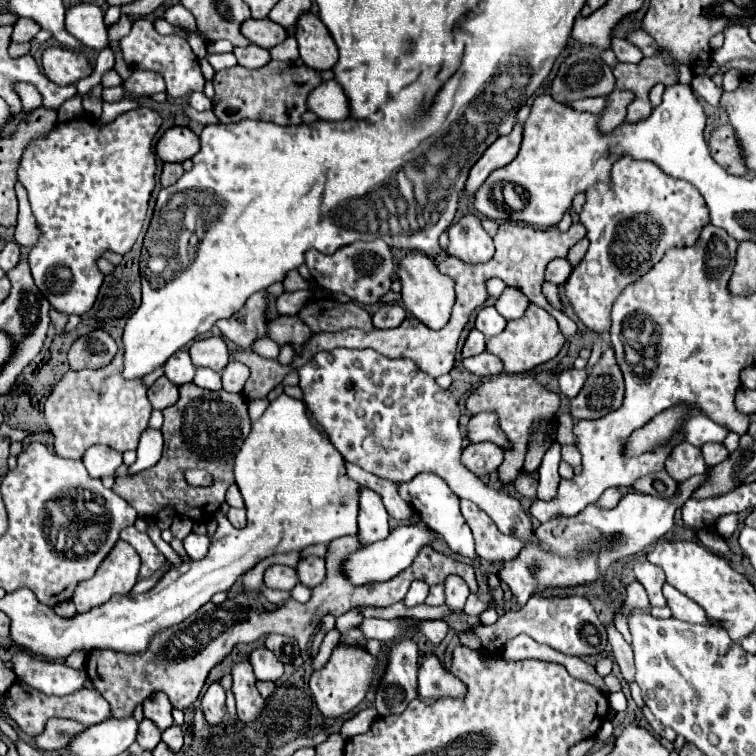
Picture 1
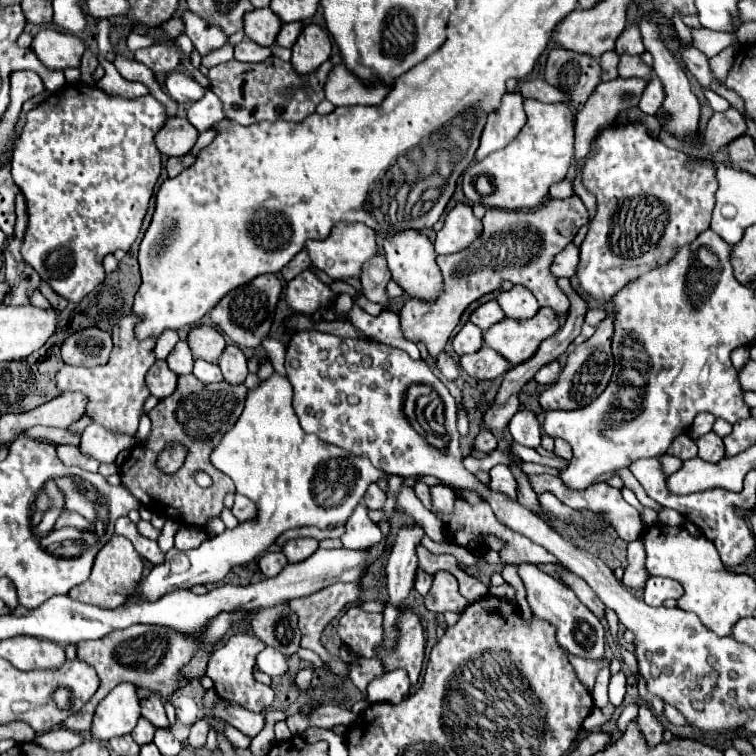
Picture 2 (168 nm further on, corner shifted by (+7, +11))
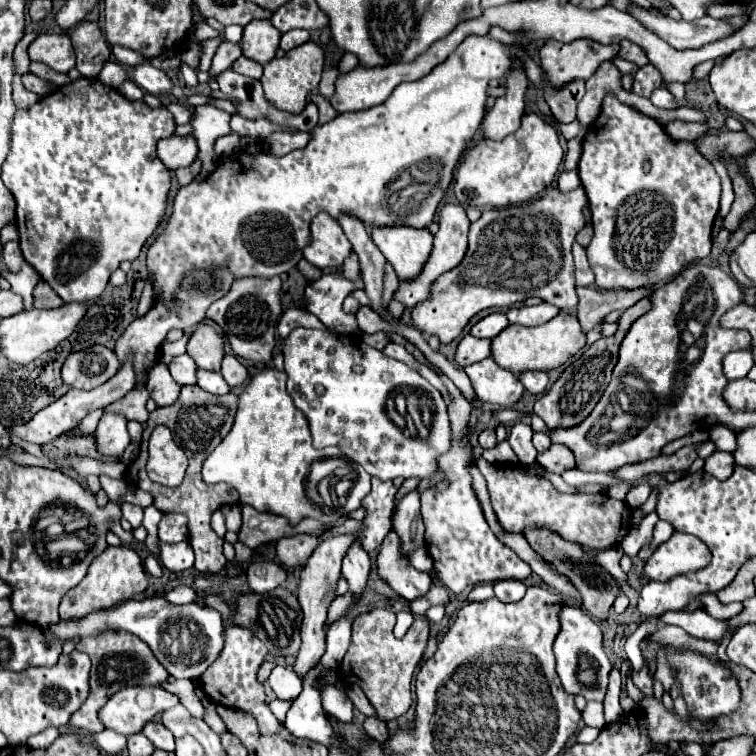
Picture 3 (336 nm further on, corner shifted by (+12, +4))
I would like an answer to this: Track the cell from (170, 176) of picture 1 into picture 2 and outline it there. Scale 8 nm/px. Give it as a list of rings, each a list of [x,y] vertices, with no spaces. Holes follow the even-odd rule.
[[[183,155],[183,157],[169,157],[167,159],[167,165],[165,165],[165,169],[167,169],[167,175],[169,177],[177,177],[187,165],[191,165],[193,163],[193,157],[191,155]]]

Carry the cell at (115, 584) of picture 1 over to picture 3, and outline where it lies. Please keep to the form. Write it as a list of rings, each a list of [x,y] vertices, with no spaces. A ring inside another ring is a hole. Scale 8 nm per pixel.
[[[108,546],[88,568],[88,574],[84,580],[70,588],[60,602],[60,618],[62,620],[80,620],[88,616],[90,612],[102,610],[102,608],[112,608],[118,602],[138,598],[144,590],[148,588],[148,576],[144,572],[142,560],[136,554],[136,550],[128,546]]]

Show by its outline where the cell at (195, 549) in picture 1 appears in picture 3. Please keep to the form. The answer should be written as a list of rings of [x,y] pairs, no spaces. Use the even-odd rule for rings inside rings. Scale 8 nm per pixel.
[[[160,540],[158,546],[160,546],[160,564],[170,572],[182,572],[194,566],[194,552],[186,540],[178,544],[168,544]]]

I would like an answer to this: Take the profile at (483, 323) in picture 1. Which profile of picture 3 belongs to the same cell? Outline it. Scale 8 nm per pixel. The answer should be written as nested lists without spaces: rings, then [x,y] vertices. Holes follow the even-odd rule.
[[[492,312],[492,314],[488,314],[486,318],[482,318],[480,322],[474,324],[472,330],[470,330],[470,334],[476,336],[476,338],[494,338],[494,336],[498,336],[508,324],[510,324],[510,322],[508,322],[506,314],[502,314],[502,312]]]

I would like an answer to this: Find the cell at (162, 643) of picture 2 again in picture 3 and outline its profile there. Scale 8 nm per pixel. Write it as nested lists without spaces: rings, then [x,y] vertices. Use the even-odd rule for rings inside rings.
[[[106,630],[100,632],[98,636],[82,638],[76,644],[76,650],[86,652],[92,660],[92,670],[90,670],[90,694],[80,706],[78,712],[72,714],[70,726],[74,728],[84,728],[88,732],[102,732],[104,724],[98,718],[98,710],[108,702],[108,698],[124,688],[126,684],[146,684],[146,686],[158,686],[160,680],[164,680],[168,674],[164,666],[152,656],[152,650],[148,644],[144,644],[138,636],[128,634],[124,630]]]

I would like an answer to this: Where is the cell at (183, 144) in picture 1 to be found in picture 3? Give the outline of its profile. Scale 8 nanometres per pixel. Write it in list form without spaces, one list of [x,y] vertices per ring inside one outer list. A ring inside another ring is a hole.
[[[170,136],[158,144],[158,156],[172,172],[182,166],[190,166],[196,160],[196,154],[198,146],[194,136]]]

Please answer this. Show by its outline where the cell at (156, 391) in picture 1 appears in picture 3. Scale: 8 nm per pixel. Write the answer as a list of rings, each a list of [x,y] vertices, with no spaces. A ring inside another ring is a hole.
[[[158,362],[148,376],[148,392],[150,398],[158,404],[158,406],[170,406],[178,400],[180,394],[180,384],[176,384],[176,380],[172,380],[168,366]]]

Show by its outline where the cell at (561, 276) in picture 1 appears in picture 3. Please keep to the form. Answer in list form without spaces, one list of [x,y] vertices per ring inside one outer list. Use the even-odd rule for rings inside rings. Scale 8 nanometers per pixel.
[[[574,242],[572,252],[574,252],[576,282],[578,282],[578,286],[592,286],[592,284],[594,284],[594,272],[592,272],[592,268],[590,268],[590,264],[588,264],[586,248],[584,248],[584,246],[580,246],[578,242]]]

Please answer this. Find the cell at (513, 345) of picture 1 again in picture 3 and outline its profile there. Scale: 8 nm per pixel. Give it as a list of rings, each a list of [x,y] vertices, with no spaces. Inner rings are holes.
[[[560,312],[550,322],[540,324],[540,326],[510,324],[508,328],[504,328],[504,332],[496,336],[496,340],[492,340],[492,358],[498,366],[516,374],[524,370],[550,372],[554,368],[560,368],[566,360],[570,360],[584,346],[586,346],[586,334],[582,332],[582,326],[576,320],[576,314]]]

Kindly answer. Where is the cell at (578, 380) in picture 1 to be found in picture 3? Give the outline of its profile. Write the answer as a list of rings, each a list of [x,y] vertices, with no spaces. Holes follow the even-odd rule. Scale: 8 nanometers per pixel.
[[[522,372],[520,374],[520,382],[524,384],[524,388],[532,394],[542,394],[548,386],[548,374],[544,372]]]

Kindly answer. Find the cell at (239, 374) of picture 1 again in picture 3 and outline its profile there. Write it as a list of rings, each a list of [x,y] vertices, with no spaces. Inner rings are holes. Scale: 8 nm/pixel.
[[[224,356],[224,360],[222,360],[222,376],[228,382],[228,386],[234,388],[234,386],[240,386],[248,378],[248,372],[236,360],[236,356]]]

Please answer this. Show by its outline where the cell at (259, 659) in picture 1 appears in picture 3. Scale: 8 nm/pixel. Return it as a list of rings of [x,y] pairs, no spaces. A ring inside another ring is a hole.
[[[276,666],[268,682],[280,700],[296,700],[298,694],[302,692],[302,680],[296,676],[296,672],[284,666]]]

